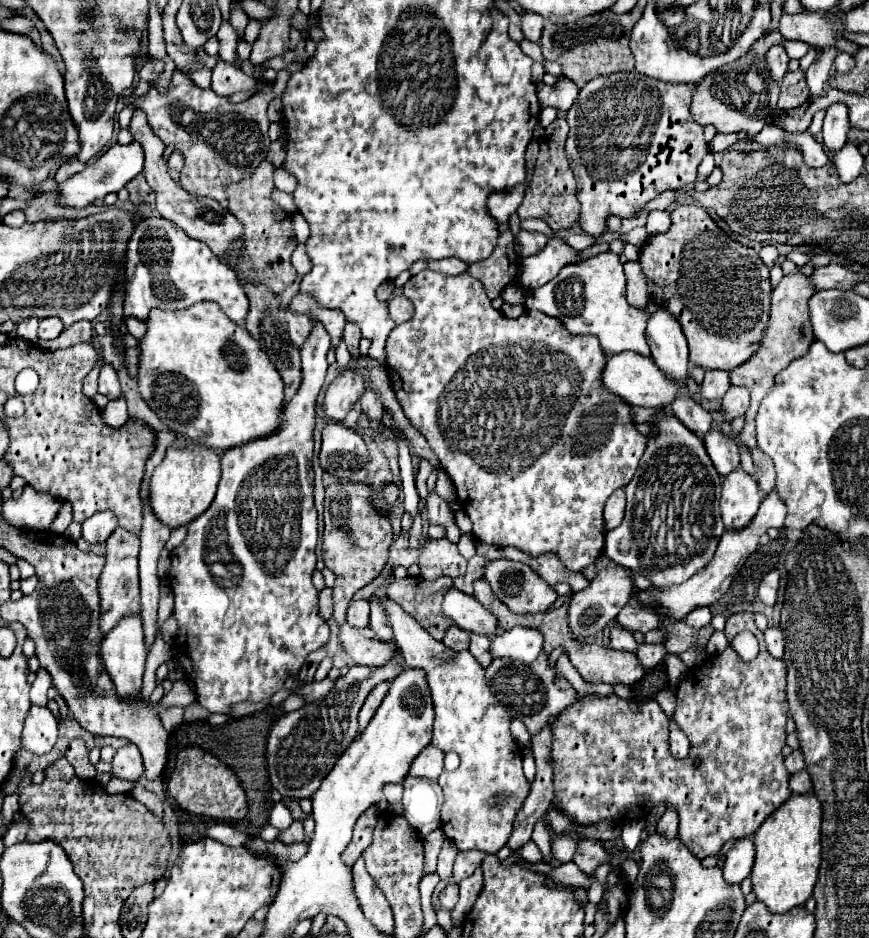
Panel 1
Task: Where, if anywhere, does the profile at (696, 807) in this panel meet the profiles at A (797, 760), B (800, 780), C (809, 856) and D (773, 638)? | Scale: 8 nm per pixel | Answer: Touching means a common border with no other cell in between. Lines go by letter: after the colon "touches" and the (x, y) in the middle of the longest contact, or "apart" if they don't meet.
A: touches (786, 767)
B: touches (789, 785)
C: touches (771, 814)
D: touches (769, 651)

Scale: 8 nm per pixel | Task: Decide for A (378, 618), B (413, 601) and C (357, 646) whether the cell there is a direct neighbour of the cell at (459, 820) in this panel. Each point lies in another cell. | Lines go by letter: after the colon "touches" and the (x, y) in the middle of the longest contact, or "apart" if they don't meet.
A: touches (387, 617)
B: touches (414, 619)
C: touches (397, 647)

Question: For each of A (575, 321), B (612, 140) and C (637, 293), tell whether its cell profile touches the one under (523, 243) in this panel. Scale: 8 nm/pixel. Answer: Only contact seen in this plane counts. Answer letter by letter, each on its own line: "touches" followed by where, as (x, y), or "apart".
A: apart
B: apart
C: apart

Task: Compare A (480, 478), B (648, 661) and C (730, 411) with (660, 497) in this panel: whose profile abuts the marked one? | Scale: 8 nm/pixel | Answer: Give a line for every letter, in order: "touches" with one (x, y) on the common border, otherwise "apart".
A: touches (638, 462)
B: apart
C: apart

